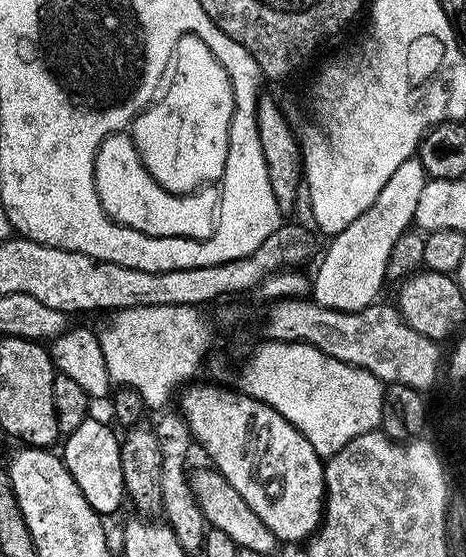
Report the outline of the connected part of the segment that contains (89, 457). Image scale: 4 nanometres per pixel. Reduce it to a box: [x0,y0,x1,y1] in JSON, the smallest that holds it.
[62,416,125,516]

